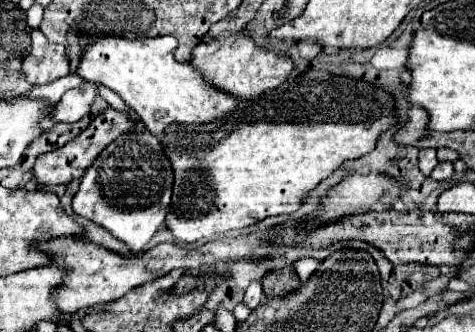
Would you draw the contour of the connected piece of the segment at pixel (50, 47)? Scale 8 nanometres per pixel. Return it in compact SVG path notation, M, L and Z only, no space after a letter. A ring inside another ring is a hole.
M41 29L31 31L33 49L23 59L23 73L31 85L45 85L69 75L69 59L63 45L49 43Z

